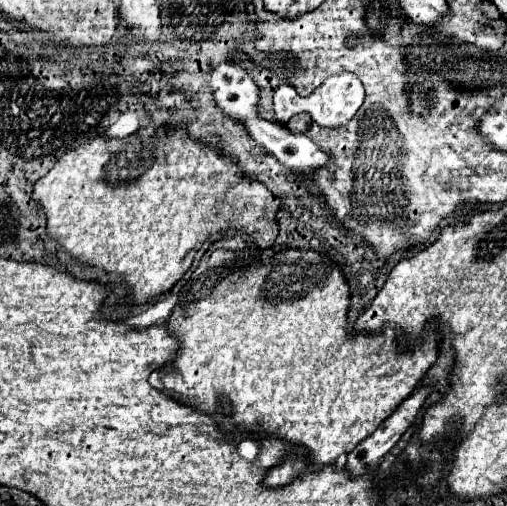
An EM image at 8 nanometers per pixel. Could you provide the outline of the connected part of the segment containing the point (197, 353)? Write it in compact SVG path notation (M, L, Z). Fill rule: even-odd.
M225 237L225 239L219 239L217 243L213 243L209 247L209 251L203 255L199 267L193 271L193 277L195 281L189 281L185 287L183 287L183 295L179 297L179 303L175 305L173 309L173 315L169 317L167 321L167 327L173 335L177 335L177 339L181 341L181 349L179 349L179 355L175 361L171 361L167 365L167 371L165 367L163 369L156 370L149 376L149 383L154 387L154 379L158 379L163 384L163 387L167 389L165 393L173 395L179 403L183 405L189 405L193 409L201 409L205 413L213 413L221 425L221 429L225 431L251 431L251 433L265 433L265 435L273 435L277 433L279 437L283 437L285 441L291 441L291 443L297 443L307 447L309 449L309 455L307 459L305 457L297 457L295 453L289 453L289 457L283 461L283 465L277 465L269 471L267 479L265 479L265 485L267 487L277 487L277 485L287 485L293 477L297 477L297 473L303 473L307 467L311 469L321 469L325 467L327 463L335 463L339 455L343 453L351 453L355 449L355 445L365 439L367 435L371 435L399 405L401 401L405 401L413 389L421 383L421 379L425 377L425 373L429 371L429 367L437 361L439 357L439 341L441 337L437 335L437 331L431 331L429 337L415 347L415 351L411 349L409 353L403 353L397 345L397 337L395 337L395 329L391 327L385 327L380 332L375 333L349 333L347 331L347 311L349 311L349 297L351 297L351 291L349 291L349 283L341 271L341 267L327 255L323 253L317 253L317 251L301 251L301 249L287 249L287 251L281 251L269 259L263 259L257 245L251 241L251 239L243 239L243 237ZM219 397L227 397L231 401L231 411L233 415L231 417L225 417L221 413L217 413L217 399Z

